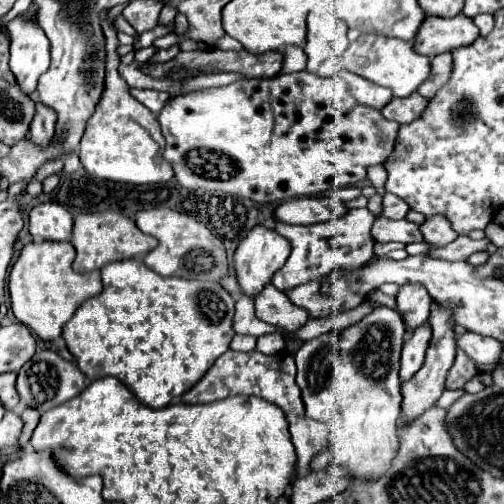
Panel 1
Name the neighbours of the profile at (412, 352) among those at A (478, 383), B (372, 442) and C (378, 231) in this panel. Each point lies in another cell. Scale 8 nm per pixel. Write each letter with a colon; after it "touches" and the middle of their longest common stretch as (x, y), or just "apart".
A: apart
B: touches (400, 357)
C: apart

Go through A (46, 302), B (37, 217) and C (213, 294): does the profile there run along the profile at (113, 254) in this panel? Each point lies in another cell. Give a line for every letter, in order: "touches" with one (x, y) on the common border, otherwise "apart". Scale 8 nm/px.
A: touches (73, 261)
B: touches (71, 229)
C: touches (121, 260)

